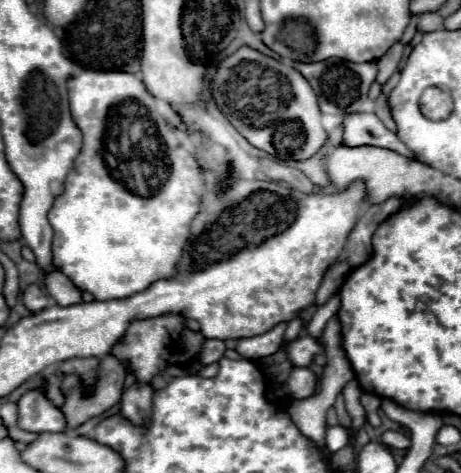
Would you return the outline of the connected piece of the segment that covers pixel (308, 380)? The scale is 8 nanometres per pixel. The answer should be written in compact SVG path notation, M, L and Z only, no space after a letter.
M293 368L289 374L289 384L285 382L285 388L293 398L309 398L317 390L315 372L311 368Z

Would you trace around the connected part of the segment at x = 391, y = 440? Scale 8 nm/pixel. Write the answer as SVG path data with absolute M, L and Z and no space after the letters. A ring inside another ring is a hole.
M387 430L387 432L383 432L383 444L387 444L387 446L391 446L391 448L407 448L407 440L403 442L403 434L401 432L395 432L395 430ZM399 436L401 436L401 442L399 442Z

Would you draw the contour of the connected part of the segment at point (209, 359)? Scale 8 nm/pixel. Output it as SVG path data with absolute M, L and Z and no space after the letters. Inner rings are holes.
M205 340L199 350L201 364L213 364L223 356L223 342L221 340Z

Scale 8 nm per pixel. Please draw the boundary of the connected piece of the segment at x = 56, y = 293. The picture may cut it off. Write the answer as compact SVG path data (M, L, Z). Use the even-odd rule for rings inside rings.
M59 270L45 274L45 288L59 306L73 306L81 302L81 290L77 290L77 286Z

